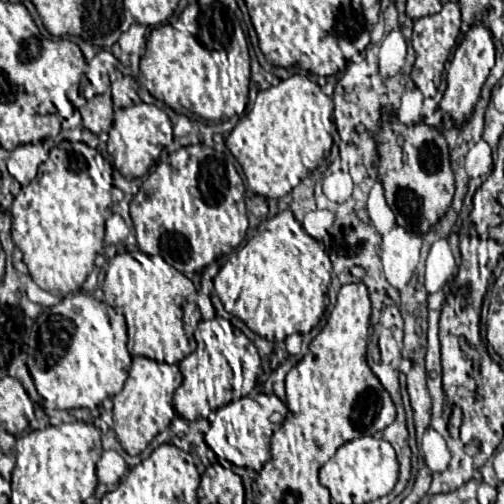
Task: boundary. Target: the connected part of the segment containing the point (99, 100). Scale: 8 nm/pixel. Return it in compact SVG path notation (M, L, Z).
M105 92L101 96L95 96L79 112L81 112L82 125L85 128L89 128L93 134L109 132L109 128L113 124L114 116L111 94Z

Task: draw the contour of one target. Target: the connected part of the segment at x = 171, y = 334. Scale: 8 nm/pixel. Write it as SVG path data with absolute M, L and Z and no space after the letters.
M140 252L140 261L133 254L117 254L109 260L109 268L101 289L104 302L123 312L129 328L129 352L151 360L179 364L195 350L195 328L201 320L197 306L198 290L193 282L169 266L162 256Z

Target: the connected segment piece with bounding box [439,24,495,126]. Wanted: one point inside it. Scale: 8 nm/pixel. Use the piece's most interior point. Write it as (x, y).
(473, 59)

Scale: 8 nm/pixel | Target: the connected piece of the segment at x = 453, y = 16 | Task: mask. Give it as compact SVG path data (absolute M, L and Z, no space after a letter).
M447 2L439 14L419 18L419 20L415 20L415 24L413 24L411 44L413 44L415 52L417 52L417 60L415 60L411 78L413 78L415 86L421 90L421 94L423 94L425 98L437 94L437 86L439 86L439 82L441 82L445 62L447 62L449 54L453 52L453 48L455 48L455 44L457 44L459 28L461 28L461 12L459 12L459 4L457 4L457 2Z

